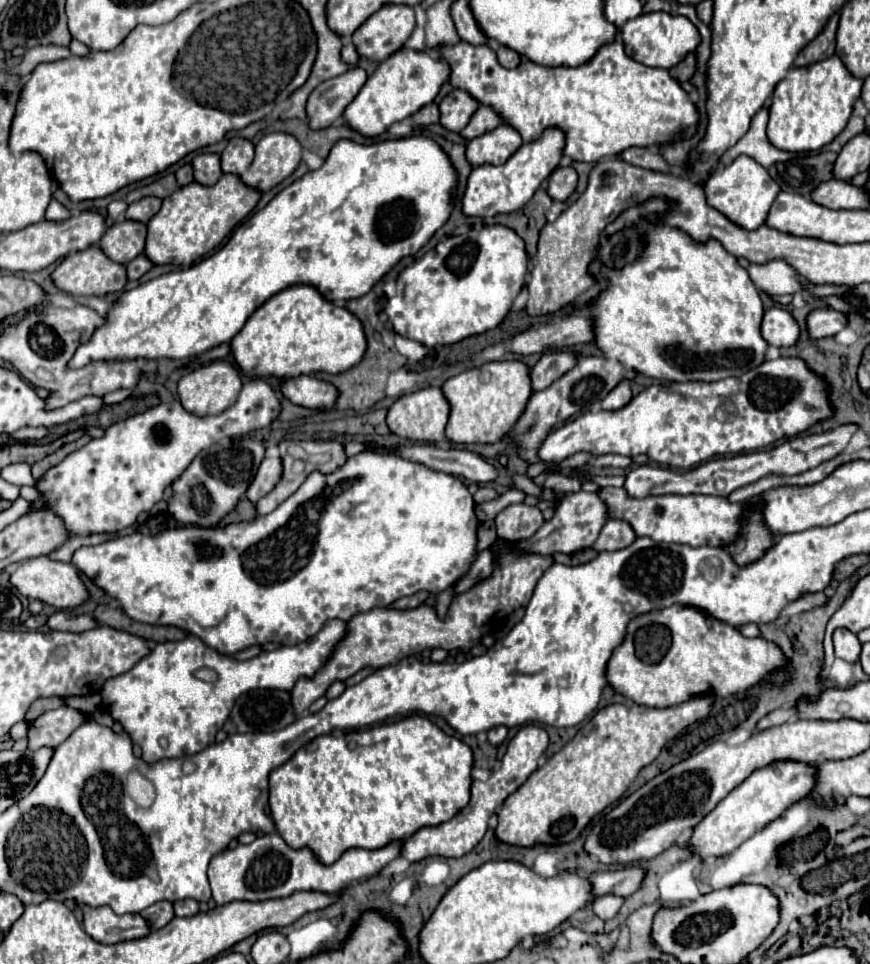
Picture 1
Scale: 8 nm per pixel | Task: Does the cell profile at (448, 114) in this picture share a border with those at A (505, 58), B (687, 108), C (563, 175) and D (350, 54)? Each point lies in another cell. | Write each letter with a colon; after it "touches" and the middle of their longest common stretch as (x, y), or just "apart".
A: apart
B: touches (469, 94)
C: apart
D: apart

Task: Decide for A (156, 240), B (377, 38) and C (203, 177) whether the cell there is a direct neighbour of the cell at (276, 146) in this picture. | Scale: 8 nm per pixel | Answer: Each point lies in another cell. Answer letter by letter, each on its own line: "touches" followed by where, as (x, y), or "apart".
A: touches (249, 185)
B: apart
C: apart

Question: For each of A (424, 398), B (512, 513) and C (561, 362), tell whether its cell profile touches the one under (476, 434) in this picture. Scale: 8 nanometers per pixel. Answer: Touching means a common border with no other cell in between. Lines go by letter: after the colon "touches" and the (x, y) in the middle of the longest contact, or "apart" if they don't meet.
A: touches (449, 412)
B: apart
C: touches (531, 381)

